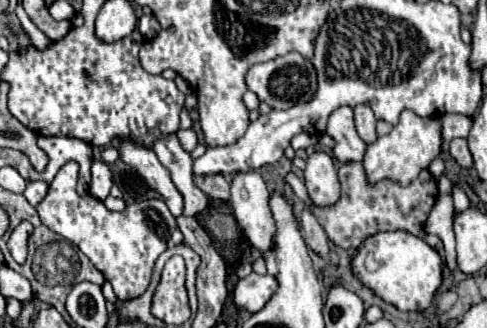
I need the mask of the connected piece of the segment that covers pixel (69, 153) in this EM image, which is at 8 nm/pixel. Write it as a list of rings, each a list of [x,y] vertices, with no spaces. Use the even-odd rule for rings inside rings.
[[[39,135],[37,143],[46,150],[50,157],[50,167],[54,173],[66,163],[76,161],[80,165],[80,179],[78,179],[78,193],[84,197],[88,195],[90,185],[90,167],[92,167],[92,147],[80,139],[74,137],[56,137]]]

